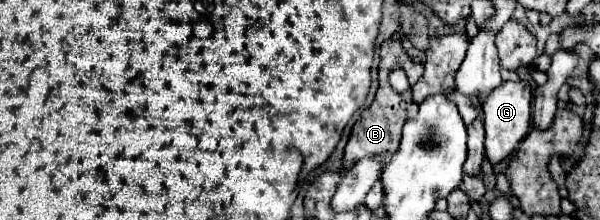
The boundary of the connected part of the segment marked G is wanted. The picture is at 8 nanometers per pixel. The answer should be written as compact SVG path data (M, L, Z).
M524 80L518 82L504 82L502 88L496 88L484 100L484 128L486 128L486 158L492 164L504 160L518 144L526 138L532 124L532 86Z

